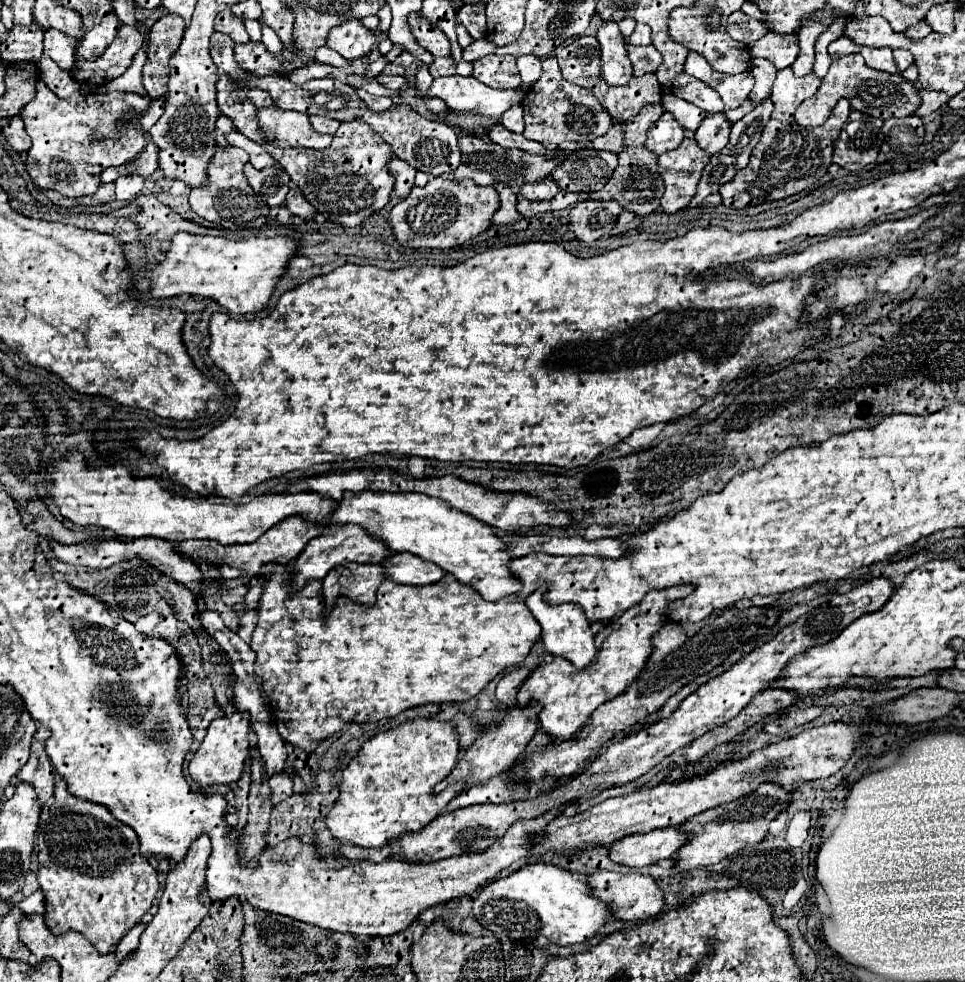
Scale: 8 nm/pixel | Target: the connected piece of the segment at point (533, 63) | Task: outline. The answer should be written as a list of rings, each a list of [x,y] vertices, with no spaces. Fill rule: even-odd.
[[[523,55],[517,59],[517,67],[523,79],[523,87],[531,89],[535,81],[541,77],[541,59],[535,55]]]

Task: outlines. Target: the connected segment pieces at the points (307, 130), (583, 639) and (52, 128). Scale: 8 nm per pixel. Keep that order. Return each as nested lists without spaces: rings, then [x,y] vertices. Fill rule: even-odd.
[[[263,107],[257,111],[259,125],[267,139],[277,141],[279,147],[309,147],[325,149],[331,143],[331,135],[313,131],[309,117],[299,111],[285,111],[281,107]]]
[[[545,587],[533,591],[525,603],[527,607],[531,609],[533,617],[539,621],[543,633],[541,633],[541,641],[545,645],[545,649],[553,655],[559,655],[559,657],[565,657],[567,661],[571,661],[577,669],[585,669],[593,659],[595,659],[595,643],[593,643],[593,631],[589,627],[589,621],[585,617],[585,611],[581,609],[581,605],[575,605],[575,603],[563,603],[563,605],[547,605],[543,601],[543,593],[545,593]]]
[[[37,81],[37,91],[33,101],[21,109],[21,119],[25,131],[33,139],[33,147],[27,151],[25,167],[33,183],[47,191],[55,189],[63,197],[83,197],[93,195],[101,185],[101,171],[107,167],[123,165],[147,145],[145,133],[139,125],[141,117],[147,113],[151,97],[141,97],[137,93],[79,93],[67,99],[53,95],[43,81]],[[133,111],[133,117],[123,119]],[[91,131],[99,131],[105,139],[91,143]]]

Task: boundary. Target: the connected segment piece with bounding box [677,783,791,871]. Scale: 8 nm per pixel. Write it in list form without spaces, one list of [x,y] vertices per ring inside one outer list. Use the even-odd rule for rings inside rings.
[[[761,783],[753,793],[743,795],[735,801],[723,803],[719,807],[707,809],[695,817],[691,817],[687,823],[681,825],[683,831],[691,835],[687,845],[679,849],[677,855],[677,869],[679,871],[691,871],[697,867],[707,867],[713,863],[719,863],[727,855],[747,847],[747,845],[757,845],[765,839],[769,831],[769,823],[787,807],[789,801],[789,791],[785,791],[777,783]]]

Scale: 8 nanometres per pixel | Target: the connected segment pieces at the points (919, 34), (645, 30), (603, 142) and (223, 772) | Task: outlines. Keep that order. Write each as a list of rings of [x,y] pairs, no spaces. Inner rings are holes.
[[[925,20],[920,22],[921,23],[911,26],[905,31],[905,35],[908,38],[922,39],[932,32],[930,25]]]
[[[637,23],[633,35],[629,37],[631,45],[651,45],[651,29],[643,23]]]
[[[613,123],[611,129],[593,139],[591,143],[575,143],[577,147],[575,149],[597,149],[597,151],[611,151],[611,153],[621,153],[623,151],[623,123]]]
[[[233,711],[229,717],[219,717],[215,721],[211,721],[205,739],[201,741],[201,747],[195,751],[191,763],[189,763],[189,775],[193,777],[193,781],[201,787],[209,787],[209,785],[229,785],[233,781],[237,781],[243,773],[243,763],[249,755],[249,735],[251,727],[249,727],[249,713],[241,713],[241,711]]]

